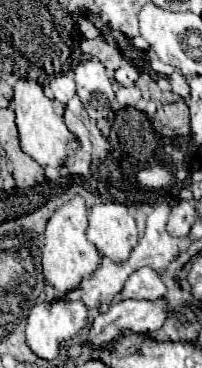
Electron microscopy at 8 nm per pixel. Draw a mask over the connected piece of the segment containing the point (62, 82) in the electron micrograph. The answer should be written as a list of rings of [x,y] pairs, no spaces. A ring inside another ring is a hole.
[[[73,72],[66,75],[56,75],[50,81],[50,88],[54,98],[63,104],[66,104],[73,95],[76,94],[76,84],[73,78]]]

